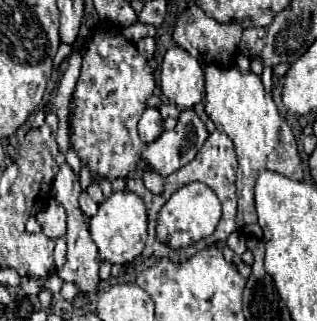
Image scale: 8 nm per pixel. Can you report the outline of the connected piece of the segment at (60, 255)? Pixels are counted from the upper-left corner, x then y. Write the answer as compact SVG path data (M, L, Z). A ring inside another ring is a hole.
M58 238L56 240L56 248L54 248L54 262L56 262L56 270L60 270L66 262L66 240Z

